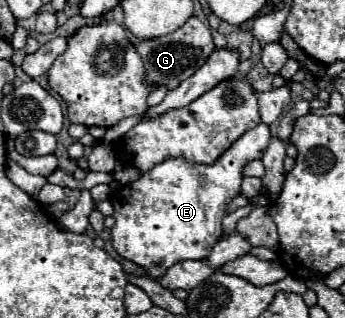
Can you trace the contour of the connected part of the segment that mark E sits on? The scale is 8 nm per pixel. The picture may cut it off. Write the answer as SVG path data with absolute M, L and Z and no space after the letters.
M259 123L239 137L211 167L193 165L185 159L167 159L143 173L129 189L125 185L115 193L115 199L111 199L115 207L115 227L111 229L115 251L145 267L153 277L161 277L179 261L207 259L213 245L219 241L225 205L241 191L241 169L249 161L263 157L269 139L269 127Z

